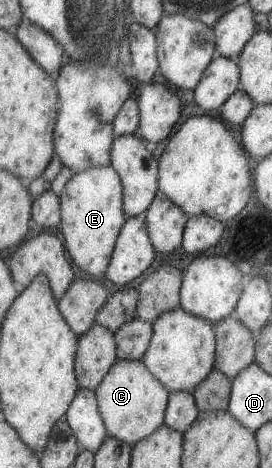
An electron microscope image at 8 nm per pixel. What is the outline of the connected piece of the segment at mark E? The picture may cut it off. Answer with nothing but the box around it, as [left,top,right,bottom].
[59,165,128,279]

